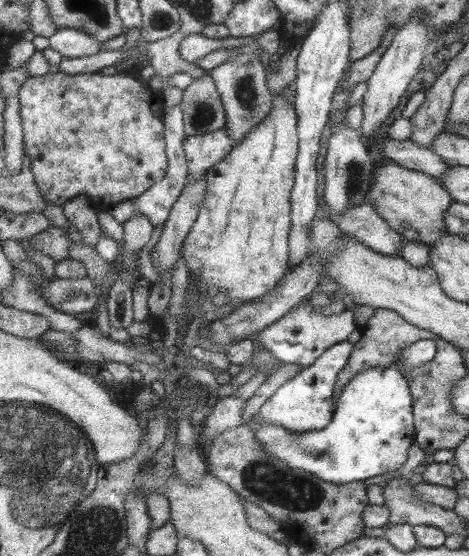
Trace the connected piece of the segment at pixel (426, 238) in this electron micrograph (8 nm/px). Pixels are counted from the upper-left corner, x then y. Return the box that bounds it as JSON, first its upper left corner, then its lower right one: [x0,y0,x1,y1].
[367,161,452,246]

